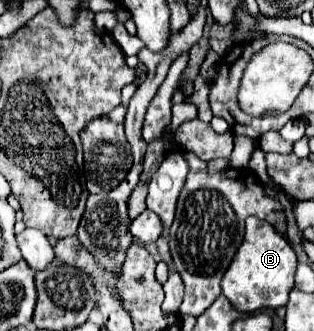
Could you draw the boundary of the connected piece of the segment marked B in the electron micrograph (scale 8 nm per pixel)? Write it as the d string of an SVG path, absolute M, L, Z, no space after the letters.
M249 217L245 239L223 275L221 291L241 313L253 313L265 307L277 309L287 303L289 287L293 287L295 267L297 255L289 247L289 243L275 231L275 227L267 221L259 221L257 217Z

